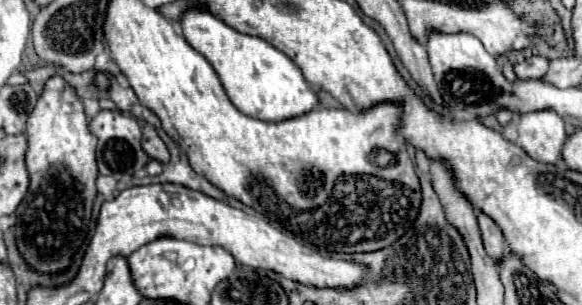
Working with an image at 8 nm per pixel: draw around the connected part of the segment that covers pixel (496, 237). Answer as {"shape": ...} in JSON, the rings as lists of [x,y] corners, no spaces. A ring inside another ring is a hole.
{"shape":[[[477,209],[477,221],[479,221],[479,229],[483,235],[483,245],[485,245],[487,255],[491,259],[501,261],[507,255],[507,243],[505,243],[501,229],[497,227],[497,223],[491,217],[483,215],[479,209]]]}

